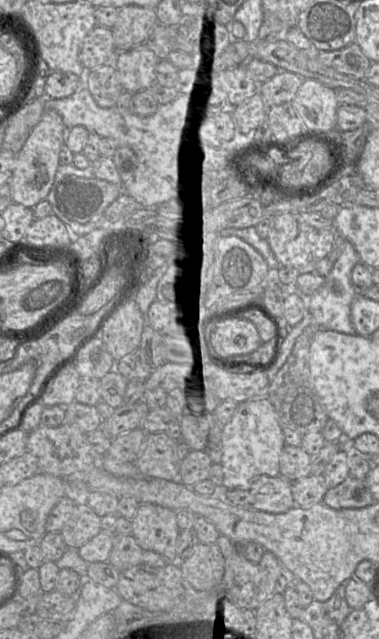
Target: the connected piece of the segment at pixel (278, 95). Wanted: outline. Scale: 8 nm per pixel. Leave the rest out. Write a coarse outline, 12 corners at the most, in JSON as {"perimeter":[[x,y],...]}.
{"perimeter":[[280,71],[261,84],[267,107],[290,103],[305,78]]}

